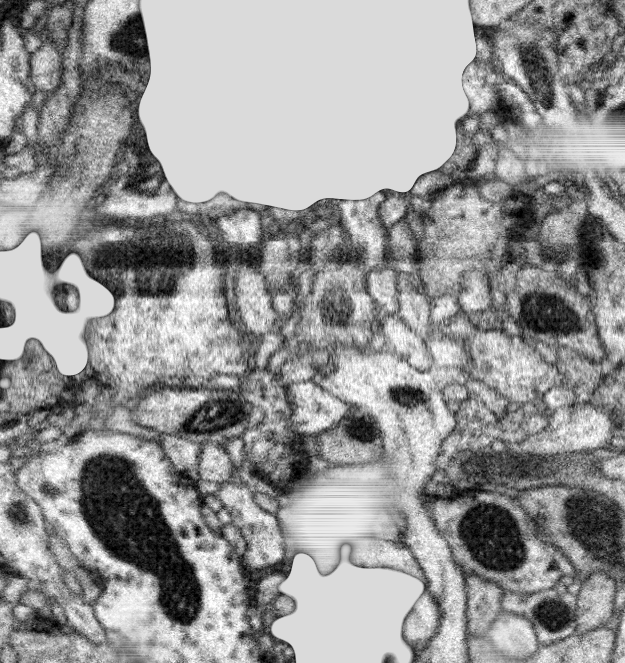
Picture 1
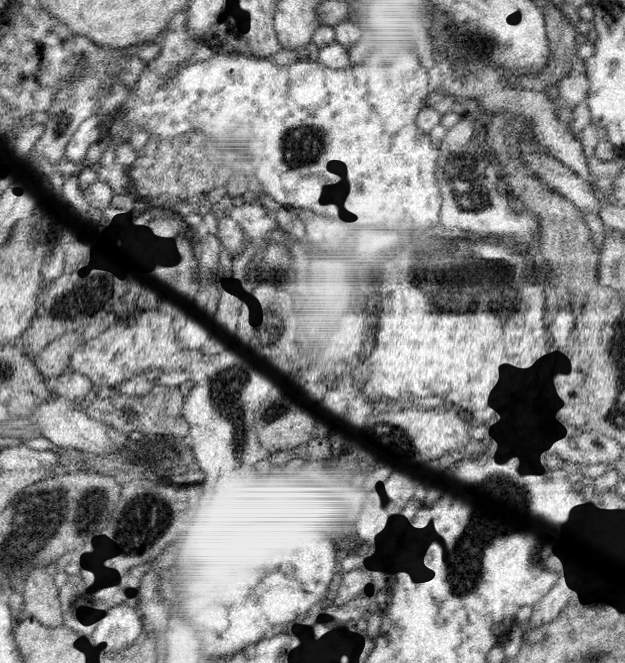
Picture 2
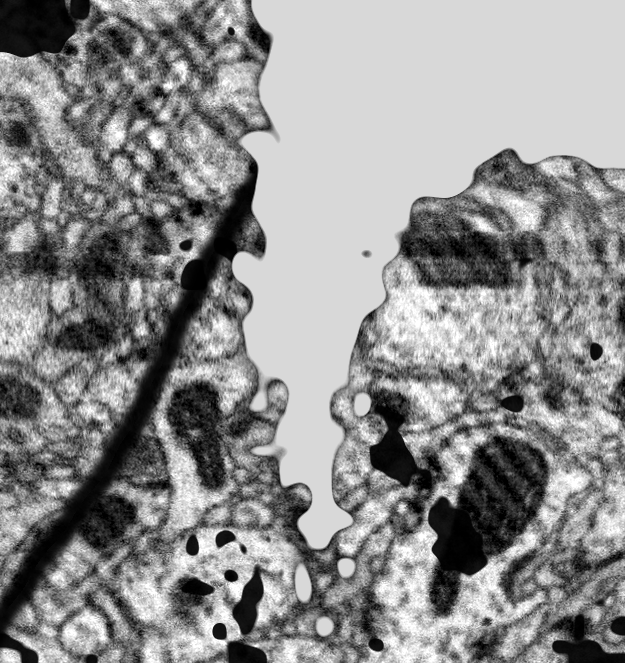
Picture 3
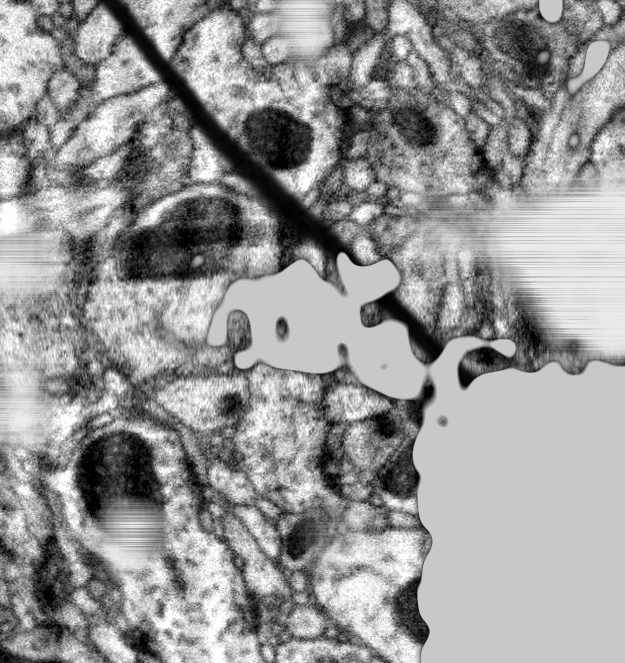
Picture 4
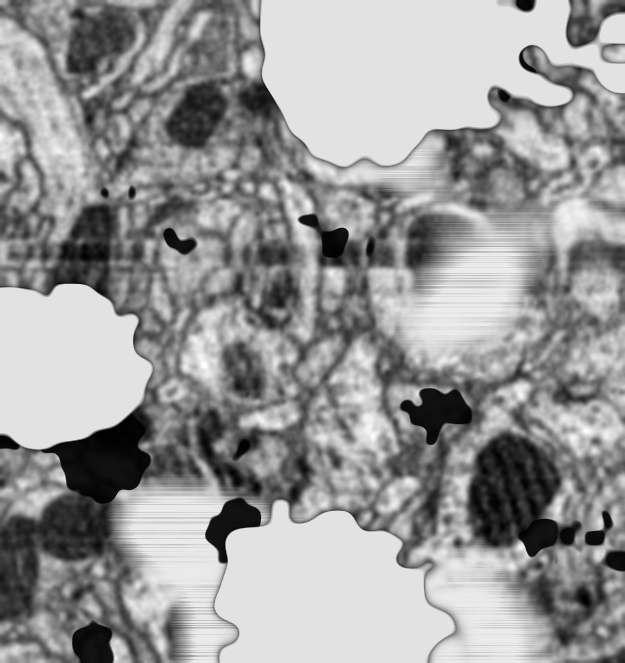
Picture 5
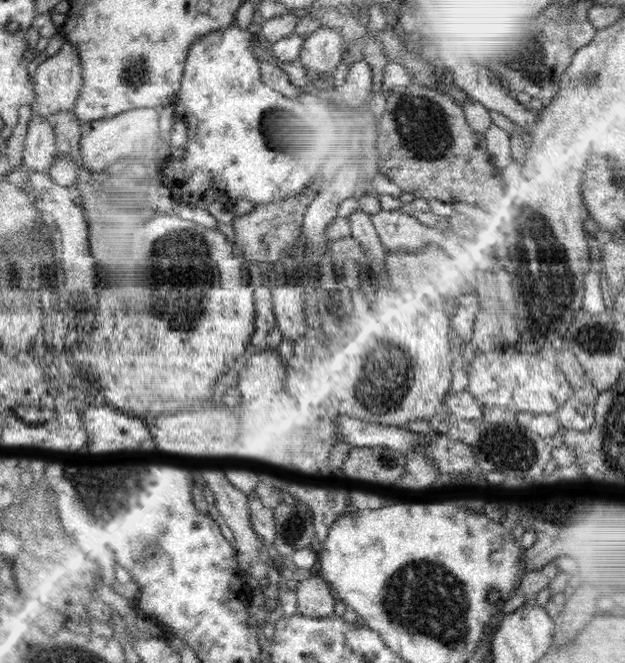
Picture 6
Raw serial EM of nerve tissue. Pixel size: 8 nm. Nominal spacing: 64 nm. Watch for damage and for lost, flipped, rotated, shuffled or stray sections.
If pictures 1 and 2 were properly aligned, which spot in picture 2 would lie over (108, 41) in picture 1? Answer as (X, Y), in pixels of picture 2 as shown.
(511, 48)

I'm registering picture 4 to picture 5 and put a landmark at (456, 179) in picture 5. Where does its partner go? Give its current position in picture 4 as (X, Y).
(190, 160)

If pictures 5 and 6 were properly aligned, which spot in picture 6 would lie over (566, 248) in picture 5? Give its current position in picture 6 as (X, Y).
(51, 267)

